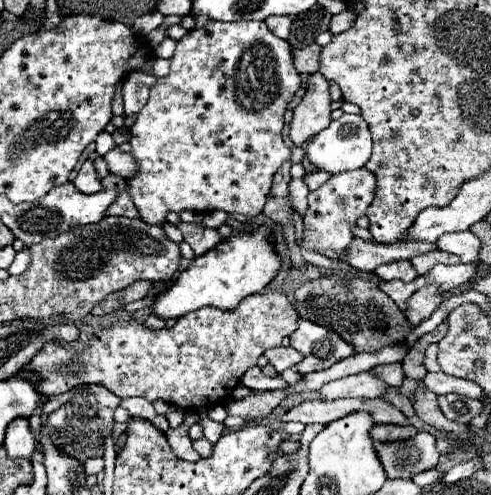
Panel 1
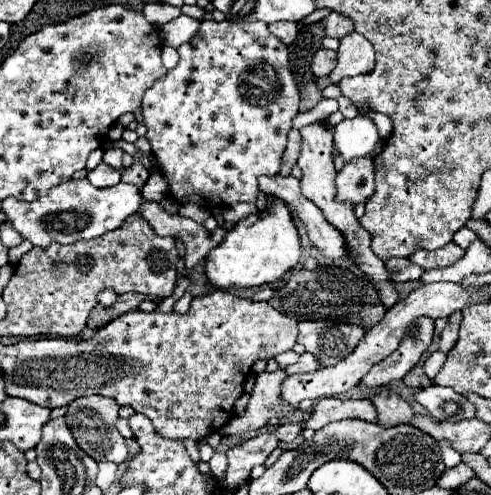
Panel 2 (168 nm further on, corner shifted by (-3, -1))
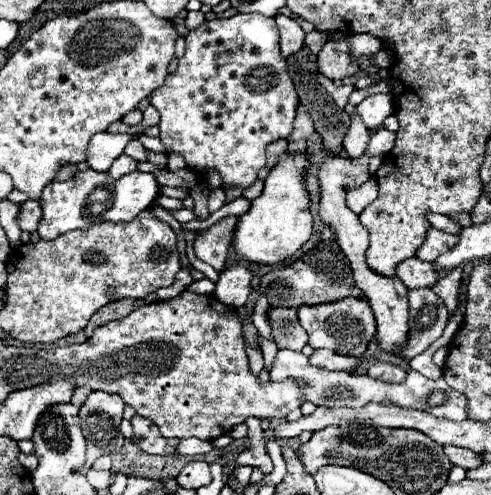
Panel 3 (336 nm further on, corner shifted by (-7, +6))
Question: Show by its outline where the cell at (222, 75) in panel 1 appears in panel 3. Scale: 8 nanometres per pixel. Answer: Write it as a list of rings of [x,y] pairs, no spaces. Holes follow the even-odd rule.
[[[236,14],[232,18],[214,18],[214,20],[206,20],[202,22],[198,28],[190,30],[186,36],[186,54],[180,58],[178,68],[166,76],[164,84],[160,88],[156,88],[156,92],[152,92],[150,96],[150,104],[158,110],[160,114],[160,140],[166,148],[166,152],[170,154],[180,154],[186,160],[186,168],[200,172],[200,174],[208,174],[208,172],[218,172],[222,176],[222,188],[248,188],[250,184],[256,182],[258,178],[258,170],[266,164],[266,146],[280,140],[280,138],[288,138],[292,134],[292,124],[296,118],[296,108],[298,108],[298,92],[294,88],[294,82],[288,74],[288,66],[286,60],[280,54],[278,48],[278,28],[274,18],[266,18],[260,14]]]

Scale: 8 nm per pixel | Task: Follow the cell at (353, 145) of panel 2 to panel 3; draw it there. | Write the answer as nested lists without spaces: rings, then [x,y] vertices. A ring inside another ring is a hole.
[[[372,94],[354,108],[354,114],[360,116],[360,120],[366,124],[368,130],[376,130],[382,126],[386,116],[394,114],[392,96],[390,94]]]

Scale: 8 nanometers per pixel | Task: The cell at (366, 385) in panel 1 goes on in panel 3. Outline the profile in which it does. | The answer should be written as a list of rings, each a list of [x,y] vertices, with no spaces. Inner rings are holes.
[[[416,288],[416,290],[408,290],[408,302],[410,302],[410,320],[408,320],[408,338],[406,344],[400,346],[400,356],[410,360],[418,354],[422,354],[434,340],[438,340],[448,324],[448,312],[444,302],[430,290],[430,288]]]

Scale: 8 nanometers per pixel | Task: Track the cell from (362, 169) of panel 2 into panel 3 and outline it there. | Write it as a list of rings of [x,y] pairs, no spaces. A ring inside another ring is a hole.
[[[352,116],[350,130],[348,130],[346,138],[344,138],[344,150],[346,150],[348,158],[352,158],[352,160],[362,158],[364,152],[366,152],[368,142],[370,142],[370,130],[362,124],[362,120]]]

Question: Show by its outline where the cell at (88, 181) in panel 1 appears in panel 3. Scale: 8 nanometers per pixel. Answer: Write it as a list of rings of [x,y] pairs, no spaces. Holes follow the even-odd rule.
[[[120,154],[120,156],[112,162],[112,166],[108,168],[108,174],[110,174],[114,180],[118,180],[120,176],[134,172],[134,170],[136,170],[136,164],[138,164],[138,162],[136,162],[134,158],[130,158],[130,156],[126,156],[126,154]]]

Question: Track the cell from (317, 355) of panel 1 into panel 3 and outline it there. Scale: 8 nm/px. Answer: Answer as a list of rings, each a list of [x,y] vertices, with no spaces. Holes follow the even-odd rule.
[[[346,298],[332,304],[300,306],[298,320],[302,328],[308,332],[308,344],[312,348],[328,348],[344,356],[360,356],[376,334],[376,320],[372,308],[366,300],[360,298]]]

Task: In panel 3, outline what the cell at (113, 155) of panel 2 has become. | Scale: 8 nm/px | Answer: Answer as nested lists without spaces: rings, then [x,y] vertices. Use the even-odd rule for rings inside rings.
[[[136,138],[126,146],[124,154],[128,154],[128,156],[134,158],[134,160],[146,160],[146,150],[144,150],[144,146],[142,146]]]

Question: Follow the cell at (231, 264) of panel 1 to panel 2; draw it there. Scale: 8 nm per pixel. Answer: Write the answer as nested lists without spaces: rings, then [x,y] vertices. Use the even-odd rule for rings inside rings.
[[[268,195],[268,205],[256,215],[248,215],[238,221],[226,235],[224,241],[210,251],[206,259],[206,277],[216,287],[260,287],[274,283],[298,265],[300,259],[300,237],[292,221],[292,213],[282,199]]]

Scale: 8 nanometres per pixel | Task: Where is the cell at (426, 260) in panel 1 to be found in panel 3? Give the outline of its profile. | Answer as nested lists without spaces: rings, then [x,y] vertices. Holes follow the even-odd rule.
[[[430,228],[430,232],[426,236],[426,242],[420,246],[416,256],[424,262],[434,262],[440,254],[448,252],[448,248],[454,248],[456,240],[458,240],[458,236],[454,236],[454,234]]]

